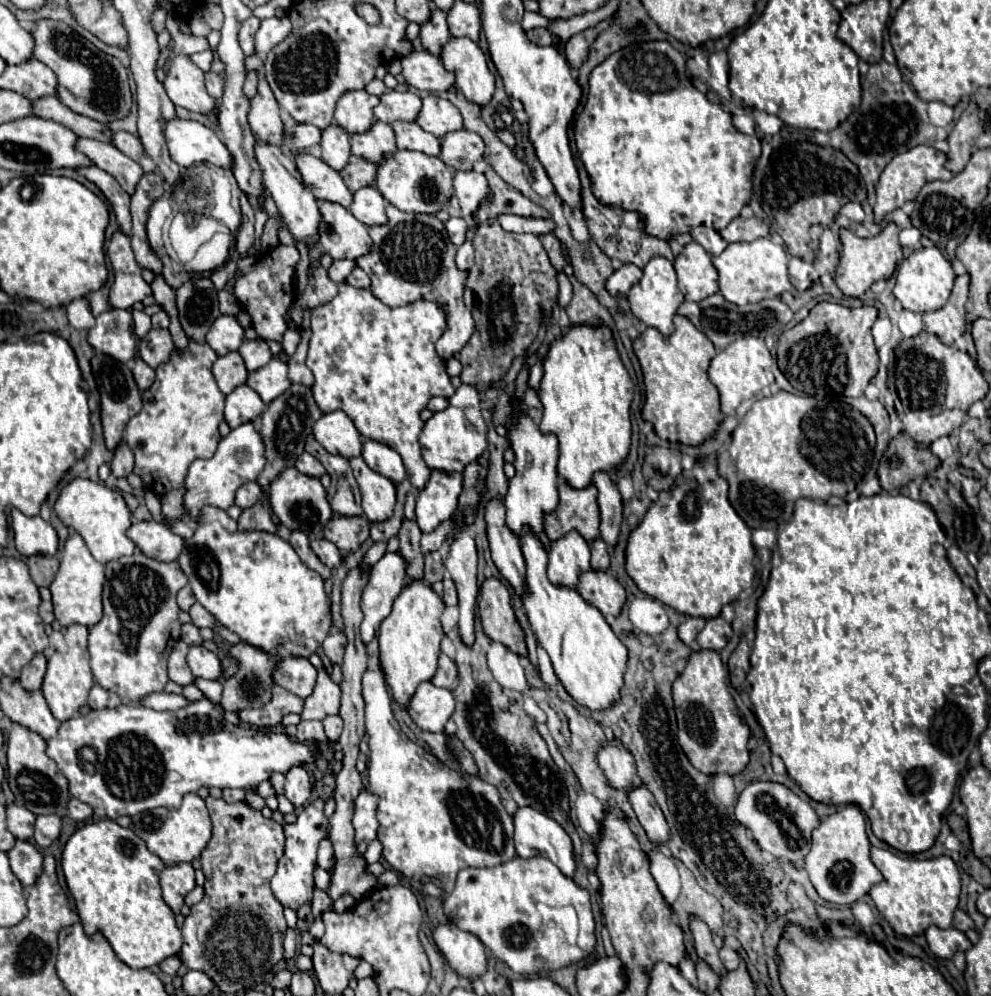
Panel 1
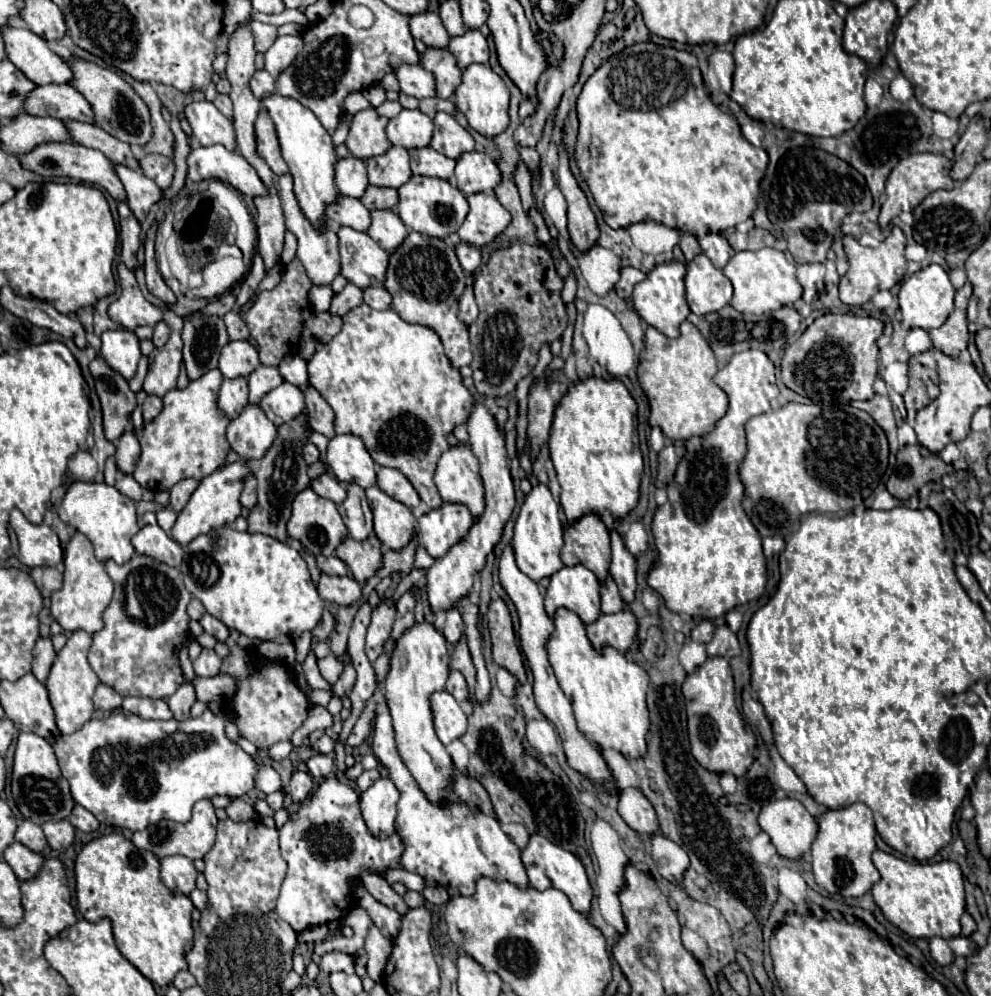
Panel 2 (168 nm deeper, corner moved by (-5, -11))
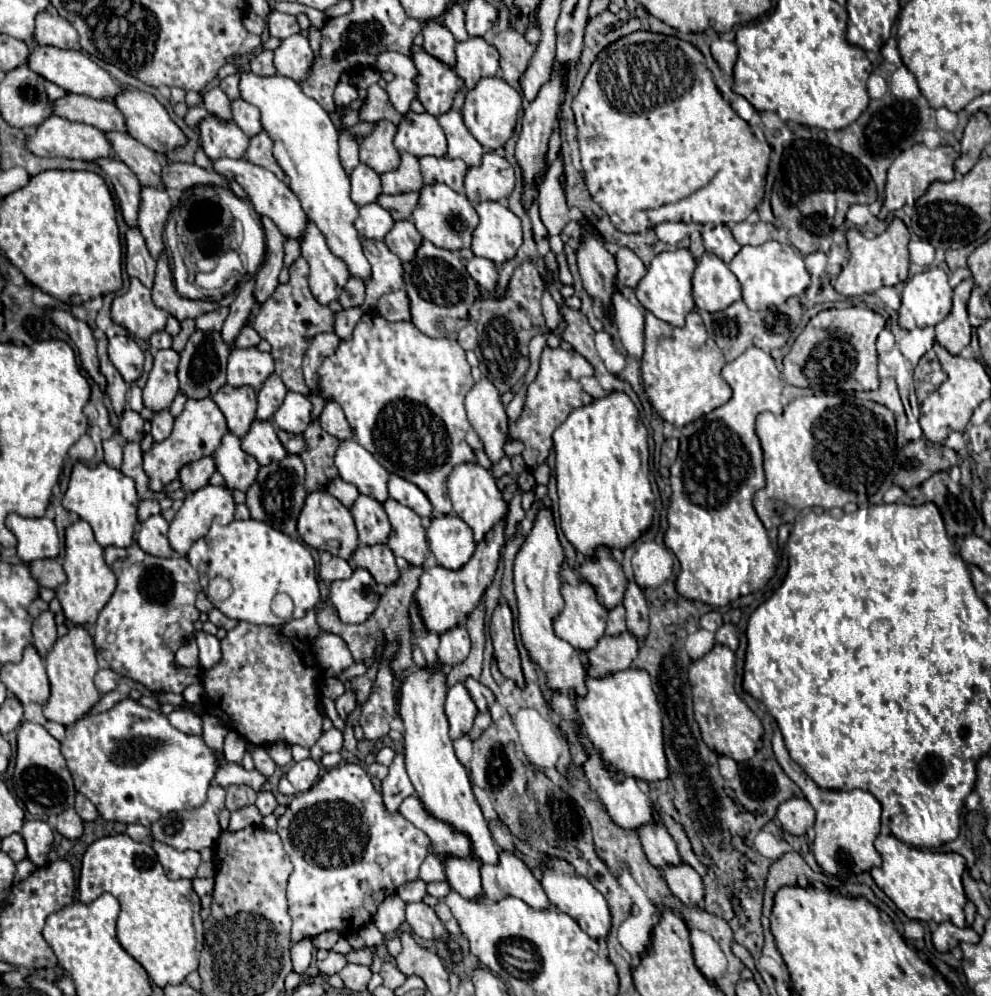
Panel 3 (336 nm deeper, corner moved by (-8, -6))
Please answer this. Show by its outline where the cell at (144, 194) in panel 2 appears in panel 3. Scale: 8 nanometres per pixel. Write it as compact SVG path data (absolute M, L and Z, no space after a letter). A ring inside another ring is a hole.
M147 186L141 190L139 230L145 236L147 248L155 260L159 260L159 256L165 252L161 234L163 234L163 226L169 210L171 210L171 200L165 190L155 190Z

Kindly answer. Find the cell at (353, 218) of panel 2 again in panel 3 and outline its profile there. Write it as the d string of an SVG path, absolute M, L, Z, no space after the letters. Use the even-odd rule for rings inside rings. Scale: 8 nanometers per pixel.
M367 204L359 208L359 220L355 222L355 228L363 238L383 240L385 234L393 228L393 224L395 220L385 208L381 208L379 204Z

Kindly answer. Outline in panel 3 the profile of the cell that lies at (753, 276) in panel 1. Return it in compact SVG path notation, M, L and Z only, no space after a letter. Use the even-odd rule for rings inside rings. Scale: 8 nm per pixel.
M769 240L761 246L743 246L737 256L729 262L729 270L737 276L743 286L743 302L751 310L763 310L769 306L779 306L791 296L799 296L809 286L809 272L805 270L803 254L791 246L777 240Z

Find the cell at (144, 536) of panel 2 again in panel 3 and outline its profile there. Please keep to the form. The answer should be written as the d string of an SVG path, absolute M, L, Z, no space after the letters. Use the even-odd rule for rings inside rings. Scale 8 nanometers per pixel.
M161 514L141 522L141 528L137 532L137 542L143 548L143 552L159 558L173 556L173 548L169 546L167 540L167 530L169 530L169 522Z

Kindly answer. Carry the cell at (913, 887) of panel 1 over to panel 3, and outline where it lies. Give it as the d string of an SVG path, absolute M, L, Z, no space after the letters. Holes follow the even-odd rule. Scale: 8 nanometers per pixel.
M881 832L875 840L875 848L883 862L879 868L871 870L875 884L897 904L897 908L913 920L921 922L953 922L955 926L965 926L965 892L961 876L965 872L965 858L955 852L931 852L913 848L893 834Z

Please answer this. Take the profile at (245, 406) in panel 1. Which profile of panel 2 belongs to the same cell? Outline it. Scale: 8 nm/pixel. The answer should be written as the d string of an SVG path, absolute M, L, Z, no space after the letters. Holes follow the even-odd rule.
M248 403L244 411L230 421L226 437L240 457L260 459L276 439L276 425L268 421L266 413L258 405Z

